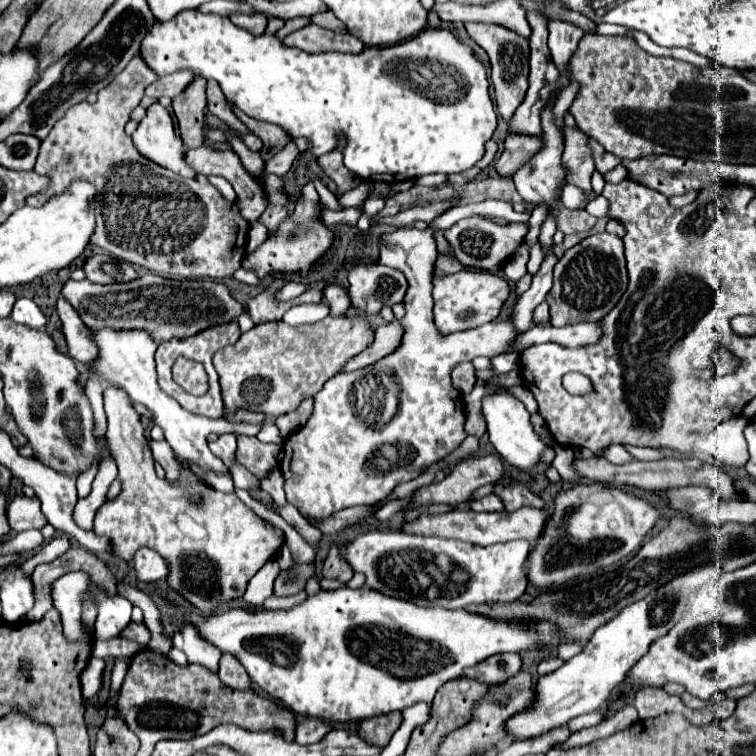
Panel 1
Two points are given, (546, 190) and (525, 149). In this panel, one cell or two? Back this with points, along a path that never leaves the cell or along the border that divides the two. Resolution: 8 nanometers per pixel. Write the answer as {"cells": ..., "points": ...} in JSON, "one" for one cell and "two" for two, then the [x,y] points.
{"cells":"two","points":[[512,179],[513,173],[518,172],[526,162],[529,162],[541,150],[541,139]]}

